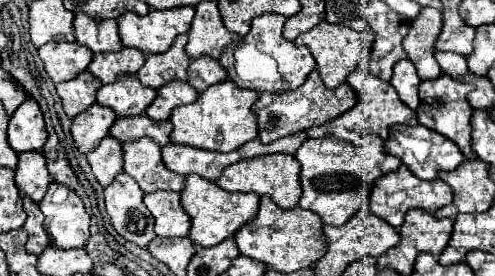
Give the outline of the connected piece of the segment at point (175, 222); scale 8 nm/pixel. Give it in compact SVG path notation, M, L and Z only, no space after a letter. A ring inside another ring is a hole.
M152 192L144 196L144 204L152 212L156 224L156 236L160 238L176 238L188 236L190 232L190 218L180 206L178 192Z

